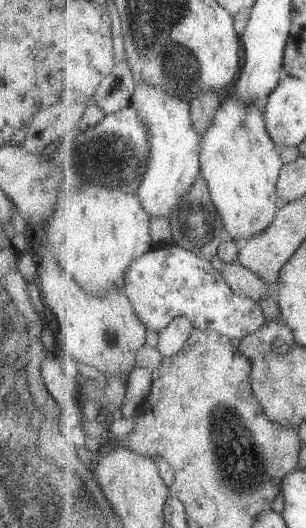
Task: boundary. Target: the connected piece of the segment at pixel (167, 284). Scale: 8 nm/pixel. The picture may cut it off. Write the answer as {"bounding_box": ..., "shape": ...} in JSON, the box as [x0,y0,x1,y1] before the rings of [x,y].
{"bounding_box":[122,243,267,341],"shape":[[[175,243],[154,245],[153,249],[138,257],[126,269],[122,286],[146,328],[154,329],[158,334],[176,318],[188,317],[195,328],[216,331],[242,341],[262,329],[267,321],[256,299],[238,295],[208,259],[202,259]]]}

